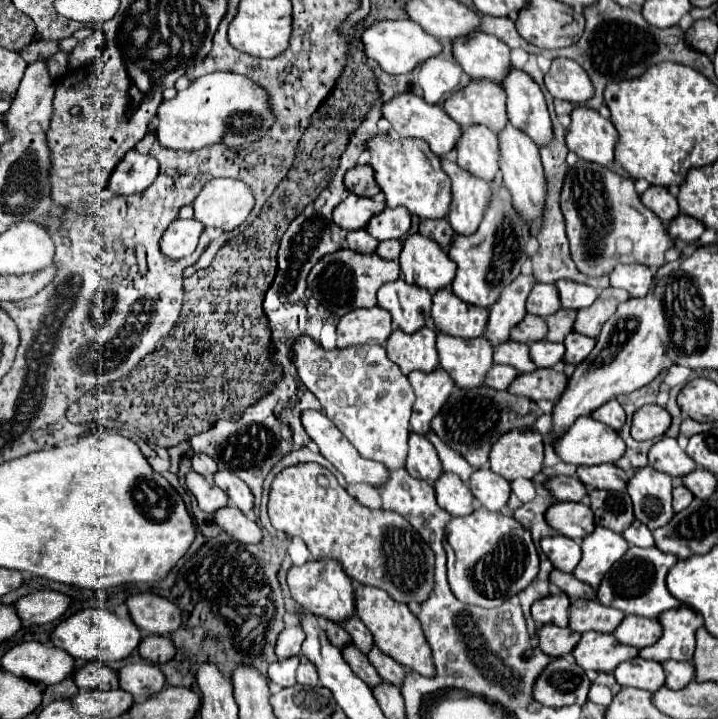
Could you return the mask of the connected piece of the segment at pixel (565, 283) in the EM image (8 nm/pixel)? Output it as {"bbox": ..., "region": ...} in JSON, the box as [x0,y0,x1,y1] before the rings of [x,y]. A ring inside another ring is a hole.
{"bbox":[556,278,598,310],"region":[[[566,278],[558,280],[558,282],[556,282],[556,288],[558,288],[558,292],[560,292],[560,302],[562,302],[562,306],[564,306],[564,308],[574,308],[574,310],[590,306],[590,304],[596,300],[596,296],[598,296],[598,292],[596,292],[592,286],[588,286],[588,284],[578,284],[578,282],[566,280]]]}

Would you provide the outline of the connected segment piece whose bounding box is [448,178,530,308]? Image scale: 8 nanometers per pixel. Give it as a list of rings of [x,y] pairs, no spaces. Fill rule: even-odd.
[[[494,178],[490,182],[492,196],[484,210],[482,222],[474,234],[456,234],[450,248],[448,256],[458,264],[456,278],[452,282],[452,292],[470,304],[476,306],[492,306],[500,292],[520,274],[522,264],[528,260],[526,244],[530,238],[530,228],[526,226],[526,220],[520,216],[520,212],[514,210],[510,190],[506,190],[504,182],[500,178]]]

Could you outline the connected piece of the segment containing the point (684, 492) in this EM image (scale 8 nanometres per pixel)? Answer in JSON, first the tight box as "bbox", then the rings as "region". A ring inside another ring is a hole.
{"bbox":[672,484,694,512],"region":[[[682,484],[674,488],[672,496],[674,496],[674,504],[672,504],[672,506],[674,506],[674,512],[684,510],[684,508],[692,502],[692,498],[694,498],[694,496],[692,496],[692,492],[690,492],[686,486],[682,486]]]}

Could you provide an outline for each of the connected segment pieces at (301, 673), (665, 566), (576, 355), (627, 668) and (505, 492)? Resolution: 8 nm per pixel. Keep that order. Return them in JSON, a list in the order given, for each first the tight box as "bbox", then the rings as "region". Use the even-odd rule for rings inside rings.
[{"bbox":[296,656,318,686],"region":[[[300,656],[300,666],[298,666],[298,676],[296,678],[298,678],[298,684],[306,684],[306,686],[316,686],[318,684],[316,668],[304,656]]]},{"bbox":[596,546,680,618],"region":[[[630,546],[628,552],[602,578],[602,584],[596,592],[600,604],[618,608],[624,614],[646,616],[646,618],[658,618],[664,610],[678,608],[680,600],[672,598],[672,594],[666,588],[666,574],[676,562],[678,562],[676,556],[664,554],[656,546],[652,548]]]},{"bbox":[564,332,596,366],"region":[[[570,332],[564,340],[564,346],[566,346],[566,352],[564,352],[564,364],[574,364],[578,366],[590,352],[592,352],[592,346],[596,342],[584,334],[576,334],[576,332]]]},{"bbox":[614,660,664,692],"region":[[[630,660],[616,666],[614,676],[620,686],[634,686],[648,692],[656,692],[664,686],[664,670],[652,660]]]},{"bbox":[470,468,510,512],"region":[[[480,468],[470,476],[470,490],[474,498],[492,512],[498,512],[510,498],[510,482],[490,468]]]}]

